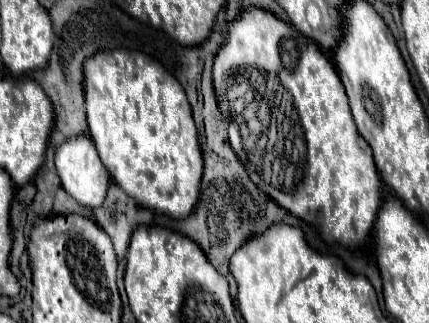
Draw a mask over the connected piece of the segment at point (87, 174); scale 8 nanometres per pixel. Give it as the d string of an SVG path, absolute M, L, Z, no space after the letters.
M82 134L82 136L74 136L74 138L68 138L64 144L60 144L56 148L56 170L58 170L58 176L62 180L62 188L72 196L76 198L80 204L84 206L90 206L90 208L96 208L96 206L102 206L104 198L106 198L106 190L110 186L110 174L108 170L104 168L104 164L100 162L100 156L96 152L96 146L94 142L90 140L90 136Z

